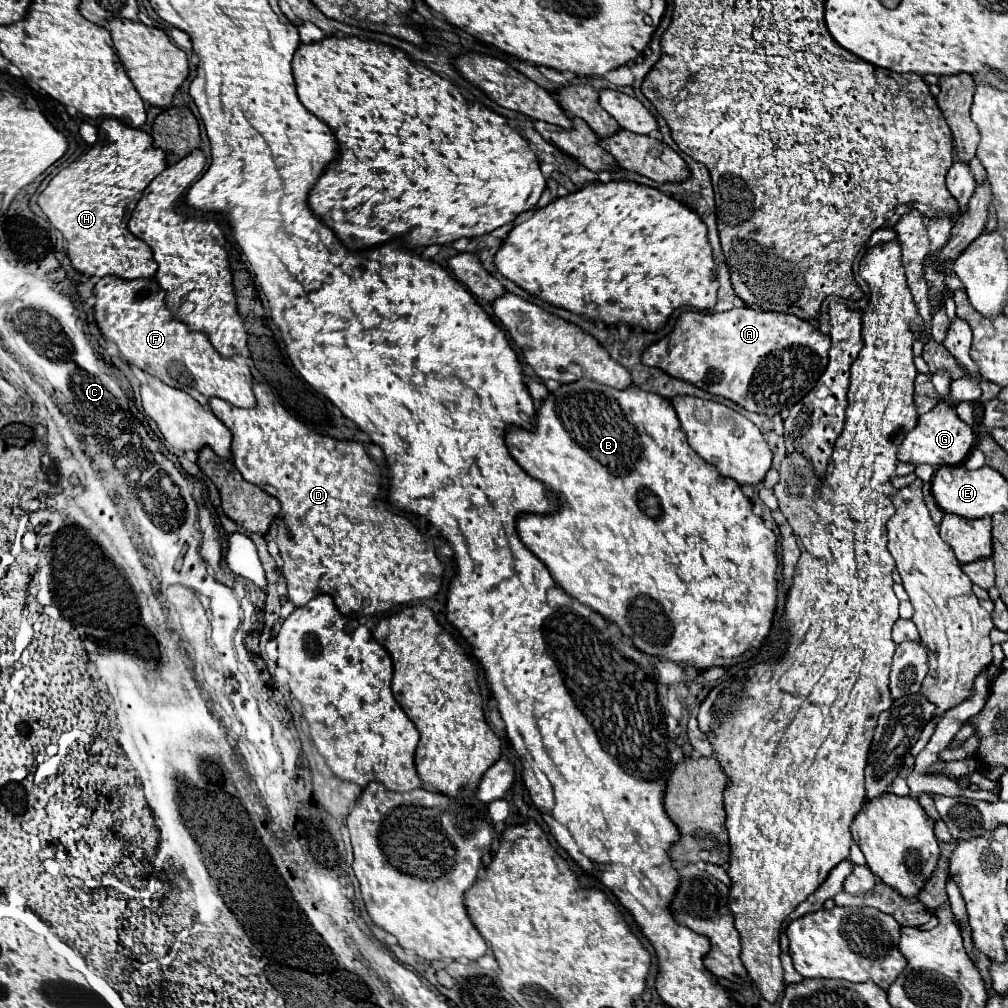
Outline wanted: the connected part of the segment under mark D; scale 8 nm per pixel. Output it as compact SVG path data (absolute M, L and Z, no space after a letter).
M257 383L253 387L255 391L255 397L257 397L257 407L253 409L237 409L233 407L231 403L219 399L219 397L213 397L209 401L209 407L211 411L227 425L227 429L233 433L233 443L231 443L231 455L233 455L233 463L235 467L241 471L243 479L247 479L249 483L253 485L259 485L263 491L267 491L269 495L273 495L275 499L279 499L281 503L281 511L279 515L275 517L273 525L271 525L271 537L273 541L279 545L279 555L283 559L283 567L281 567L281 575L287 579L287 597L289 601L295 605L295 607L303 607L305 603L309 603L313 597L321 595L321 593L327 593L327 595L333 595L333 601L337 605L339 611L343 611L343 615L351 615L351 617L373 617L373 615L387 615L393 611L393 607L397 605L409 605L413 601L421 601L421 599L429 599L433 597L439 589L441 589L441 583L443 583L443 571L445 571L445 565L443 561L437 557L437 551L433 547L433 541L427 539L407 517L399 515L399 513L393 513L389 511L389 503L387 499L381 497L381 471L379 467L371 461L371 457L365 453L363 445L361 443L353 443L353 441L335 441L331 437L323 437L311 429L307 429L301 421L297 421L287 409L282 405L278 396L267 383Z

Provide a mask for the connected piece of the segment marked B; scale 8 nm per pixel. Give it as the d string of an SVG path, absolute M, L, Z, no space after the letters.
M593 379L563 383L555 391L551 391L547 399L541 401L535 415L535 427L531 431L515 425L509 427L505 433L505 443L513 459L531 477L543 481L551 491L555 491L563 499L559 501L557 513L549 513L549 515L523 513L517 519L517 533L521 541L547 565L551 577L559 587L563 587L571 597L585 603L599 615L603 615L609 623L615 623L621 629L621 633L629 641L633 641L633 645L639 651L649 653L653 657L665 657L675 663L685 661L687 665L703 671L713 665L717 667L735 665L737 661L755 655L751 651L755 651L761 645L761 641L767 637L771 629L775 601L777 601L777 557L775 557L777 537L771 529L765 527L763 519L753 513L753 505L743 495L739 483L735 483L735 479L727 479L711 463L707 463L705 459L695 455L695 451L691 451L691 445L685 439L685 431L681 429L681 423L669 399L643 391L637 385L625 389L613 389Z

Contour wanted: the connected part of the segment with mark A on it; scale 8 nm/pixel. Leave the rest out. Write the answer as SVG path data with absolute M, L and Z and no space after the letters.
M737 307L723 313L685 311L679 315L673 331L667 337L651 343L643 351L641 363L659 367L671 377L689 381L703 391L731 399L747 411L777 415L791 409L795 401L803 399L803 395L815 387L819 375L823 375L827 367L829 347L831 341L827 335L823 335L811 323L789 313L757 311L753 307Z

